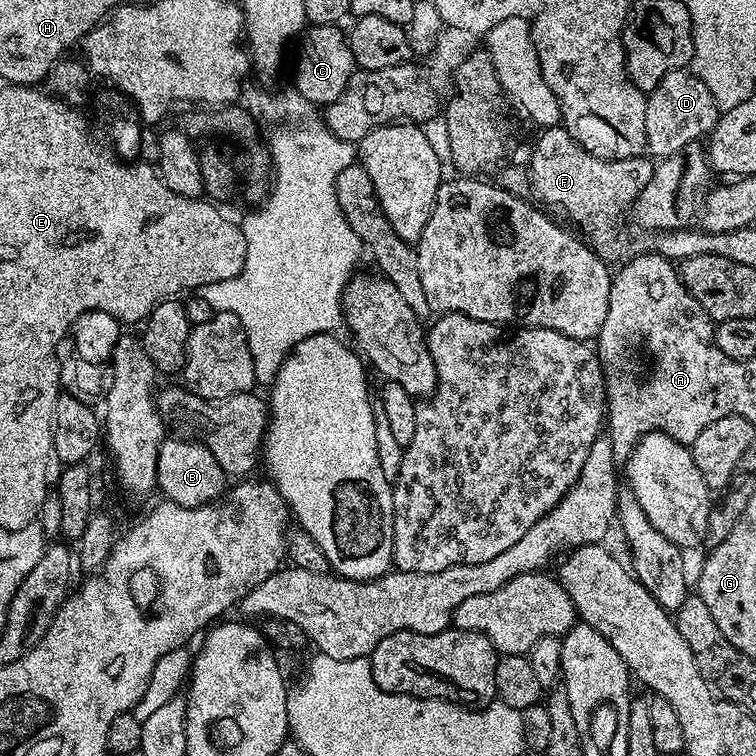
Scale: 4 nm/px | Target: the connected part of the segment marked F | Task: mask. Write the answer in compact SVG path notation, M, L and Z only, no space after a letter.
M563 126L546 128L539 134L541 136L532 148L530 167L530 188L534 196L536 192L535 199L541 205L549 204L544 205L549 209L561 208L580 227L579 235L597 253L604 254L616 240L616 223L623 216L625 219L626 209L640 193L642 186L650 182L653 161L644 156L621 160L603 160L592 156Z

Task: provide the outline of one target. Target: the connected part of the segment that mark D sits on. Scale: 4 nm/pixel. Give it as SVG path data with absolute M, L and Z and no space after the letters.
M679 68L666 74L653 92L646 96L646 142L647 151L653 157L663 158L681 152L688 144L697 143L716 124L718 109L714 94L706 87L706 82L698 78L688 68Z

